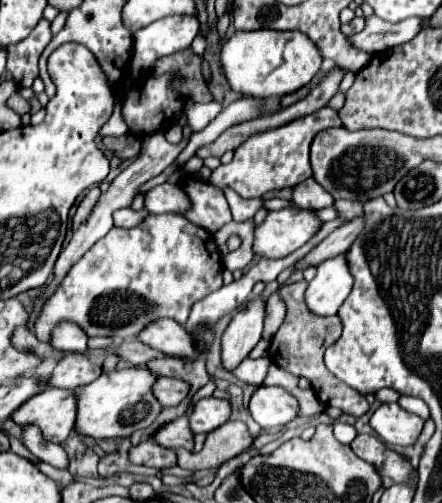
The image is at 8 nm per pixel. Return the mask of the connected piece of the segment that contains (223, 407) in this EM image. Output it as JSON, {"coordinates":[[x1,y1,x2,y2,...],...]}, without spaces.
{"coordinates":[[206,397,200,399,192,411,190,419,190,429,192,433,210,433,224,425,232,415,232,405,228,399,218,399,218,397]]}

